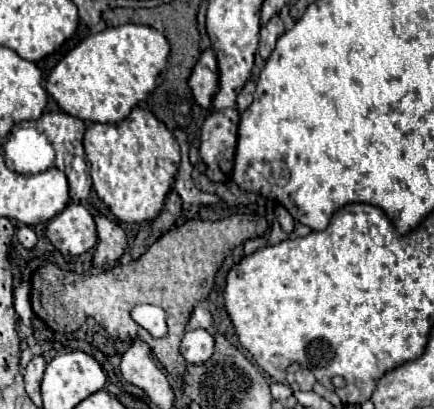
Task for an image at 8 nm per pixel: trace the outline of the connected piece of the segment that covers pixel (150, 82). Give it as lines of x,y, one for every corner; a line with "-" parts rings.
125,24
87,36
49,74
47,92
71,116
85,122
121,122
133,106
159,86
159,76
167,68
169,44
165,36
143,24

